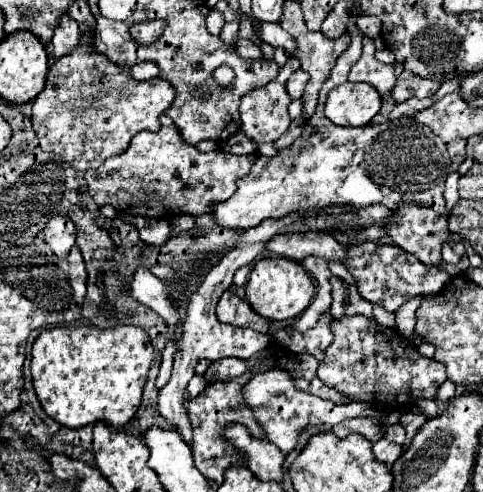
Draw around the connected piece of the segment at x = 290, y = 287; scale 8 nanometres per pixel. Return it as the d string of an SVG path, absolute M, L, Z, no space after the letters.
M271 256L255 262L249 282L245 286L245 292L247 292L249 306L259 316L271 318L271 320L289 320L289 318L297 318L311 304L315 296L315 284L301 262Z

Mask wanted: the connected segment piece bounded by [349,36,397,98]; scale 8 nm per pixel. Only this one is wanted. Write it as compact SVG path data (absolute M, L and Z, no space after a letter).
M363 38L363 54L357 60L357 64L349 72L349 82L367 82L371 84L381 98L391 94L391 88L395 86L395 68L389 64L383 64L375 58L375 46L371 38Z

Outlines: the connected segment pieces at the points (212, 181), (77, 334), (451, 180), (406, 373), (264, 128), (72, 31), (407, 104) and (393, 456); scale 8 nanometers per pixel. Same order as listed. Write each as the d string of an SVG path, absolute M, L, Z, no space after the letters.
M163 124L159 132L139 132L129 150L113 158L117 164L107 170L107 162L95 170L85 172L89 194L97 206L113 206L131 216L201 216L211 212L215 202L231 198L237 180L247 176L257 154L235 156L221 150L199 152L195 146L183 142L175 124Z
M95 326L53 328L41 332L31 348L31 376L37 398L45 412L67 428L81 428L97 420L105 420L113 426L127 424L141 404L141 394L151 364L153 346L147 334L135 326L115 326L111 330L101 330Z
M451 172L447 176L447 186L445 186L445 200L447 200L447 206L453 208L459 200L459 194L457 194L457 182L459 182L461 174L459 172Z
M355 314L335 318L331 322L331 332L333 342L317 368L317 376L329 388L381 412L383 404L415 404L415 390L421 390L421 398L437 398L437 390L447 378L445 366L433 358L421 356L415 346L403 346L403 338L395 328L383 328L377 320Z
M279 74L267 86L251 90L241 98L241 128L257 144L275 142L289 128L287 106L291 98L285 82L287 74Z
M63 18L53 34L53 58L69 54L79 42L79 24L73 18Z
M409 98L409 100L401 102L401 104L397 104L397 106L393 108L393 112L389 114L389 118L393 120L393 118L399 118L399 116L413 116L417 110L429 108L433 102L435 102L433 98L423 98L423 100L417 100L417 98Z
M381 438L373 444L373 454L379 462L393 464L401 456L401 446L397 446L395 442L389 442L387 438Z

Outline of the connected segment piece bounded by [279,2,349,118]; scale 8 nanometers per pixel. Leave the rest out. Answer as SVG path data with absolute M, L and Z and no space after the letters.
M285 2L283 4L283 18L279 20L279 26L283 26L295 40L295 56L299 58L301 62L301 68L305 72L309 72L309 82L307 82L307 88L305 88L305 94L303 94L303 106L305 106L305 112L303 116L305 118L311 118L311 114L315 112L315 106L317 106L317 94L319 94L319 88L321 84L325 82L325 76L329 76L331 68L335 66L335 60L341 52L347 50L349 46L349 34L343 34L343 38L327 38L325 34L321 32L311 32L307 30L305 22L303 22L303 14L301 14L301 8L299 8L299 2Z

